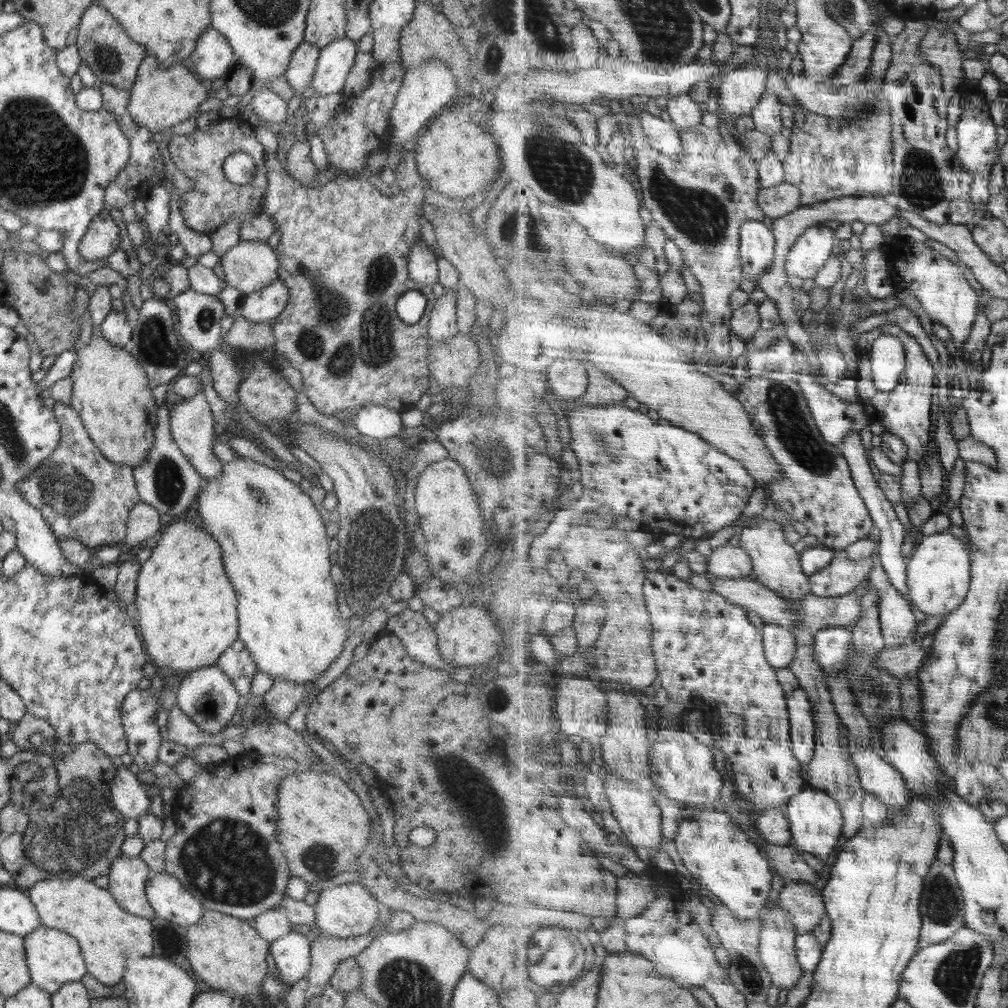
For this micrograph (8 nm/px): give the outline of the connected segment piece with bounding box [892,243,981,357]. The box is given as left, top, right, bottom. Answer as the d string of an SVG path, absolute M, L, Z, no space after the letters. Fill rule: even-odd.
M912 243L910 256L905 262L893 264L894 281L902 284L904 289L910 290L920 302L923 310L933 322L942 322L953 332L954 347L960 357L961 349L974 332L974 323L978 320L981 310L981 292L974 288L964 276L965 265L952 262L926 243Z

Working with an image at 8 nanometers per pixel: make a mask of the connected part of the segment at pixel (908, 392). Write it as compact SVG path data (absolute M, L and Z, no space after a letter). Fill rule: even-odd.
M888 322L884 326L878 326L874 330L862 334L860 338L860 346L857 351L858 357L858 393L860 403L866 409L871 423L881 423L888 433L893 433L900 437L908 447L909 458L920 462L920 458L928 456L928 448L930 448L930 432L932 432L932 396L936 396L934 392L934 380L936 380L936 370L934 363L926 354L925 348L921 341L914 335L906 332L902 326ZM893 334L906 345L907 366L904 370L903 380L900 386L893 391L883 391L878 388L874 381L873 362L871 356L871 345L880 337Z

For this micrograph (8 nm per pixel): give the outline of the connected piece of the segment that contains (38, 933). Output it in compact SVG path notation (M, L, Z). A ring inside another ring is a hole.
M41 925L31 934L24 936L24 946L31 984L51 995L64 983L80 981L87 974L79 942L66 932Z

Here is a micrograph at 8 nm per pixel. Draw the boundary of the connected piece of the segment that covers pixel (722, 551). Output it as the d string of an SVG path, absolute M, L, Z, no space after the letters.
M731 543L716 548L708 560L708 572L718 577L742 579L755 572L754 560L749 552Z

